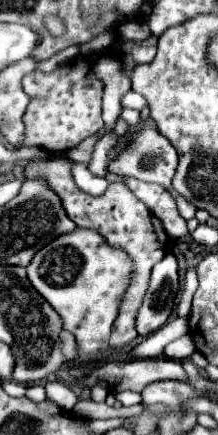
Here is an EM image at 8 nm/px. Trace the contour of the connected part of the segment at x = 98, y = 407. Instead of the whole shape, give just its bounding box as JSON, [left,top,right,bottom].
[72,400,144,418]

